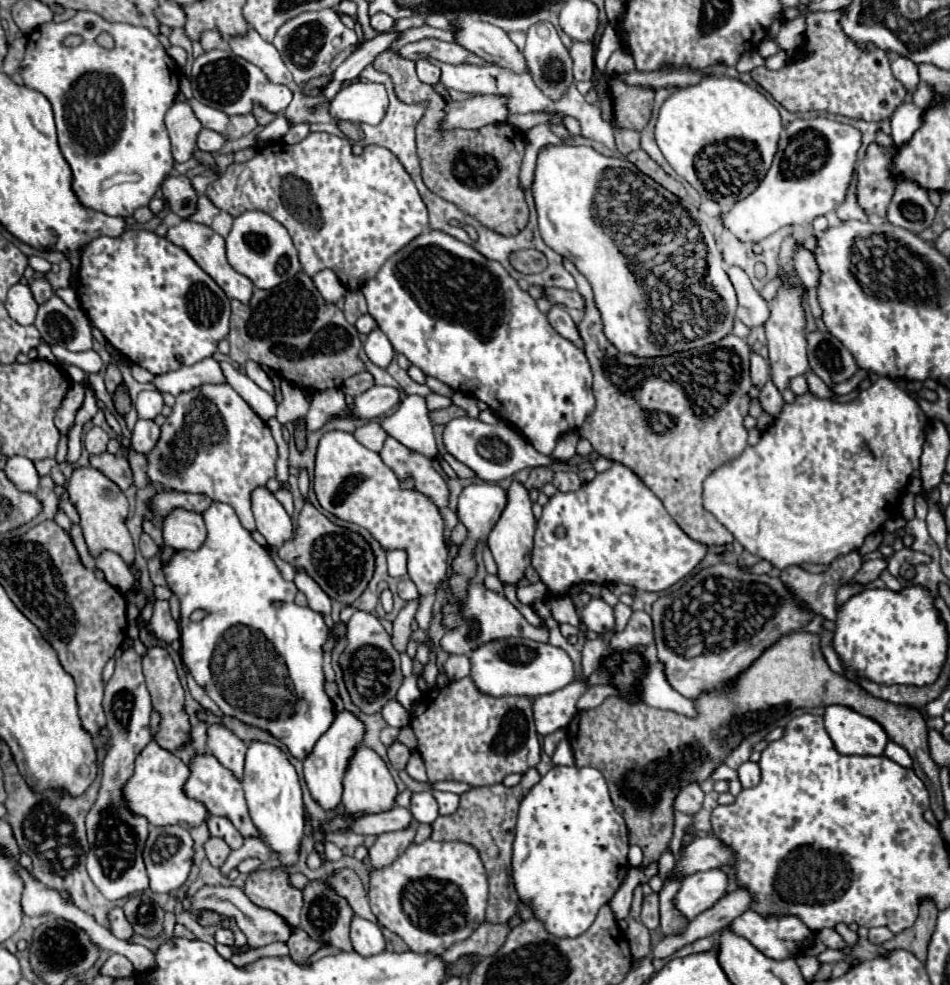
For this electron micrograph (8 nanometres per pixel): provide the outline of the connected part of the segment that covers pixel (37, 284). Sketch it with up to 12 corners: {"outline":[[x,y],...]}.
{"outline":[[46,278],[30,282],[30,290],[38,304],[54,294]]}

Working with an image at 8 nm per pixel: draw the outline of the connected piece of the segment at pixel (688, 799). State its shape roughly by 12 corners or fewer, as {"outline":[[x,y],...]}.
{"outline":[[686,784],[674,800],[678,812],[694,816],[704,792],[698,784]]}

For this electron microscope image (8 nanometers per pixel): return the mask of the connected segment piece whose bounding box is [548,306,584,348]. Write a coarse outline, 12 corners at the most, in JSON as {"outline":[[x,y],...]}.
{"outline":[[560,306],[548,312],[552,328],[578,348],[584,348],[578,326]]}

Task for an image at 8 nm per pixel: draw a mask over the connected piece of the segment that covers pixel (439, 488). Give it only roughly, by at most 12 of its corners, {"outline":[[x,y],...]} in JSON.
{"outline":[[388,436],[380,458],[400,480],[438,508],[448,506],[448,484],[424,454]]}

